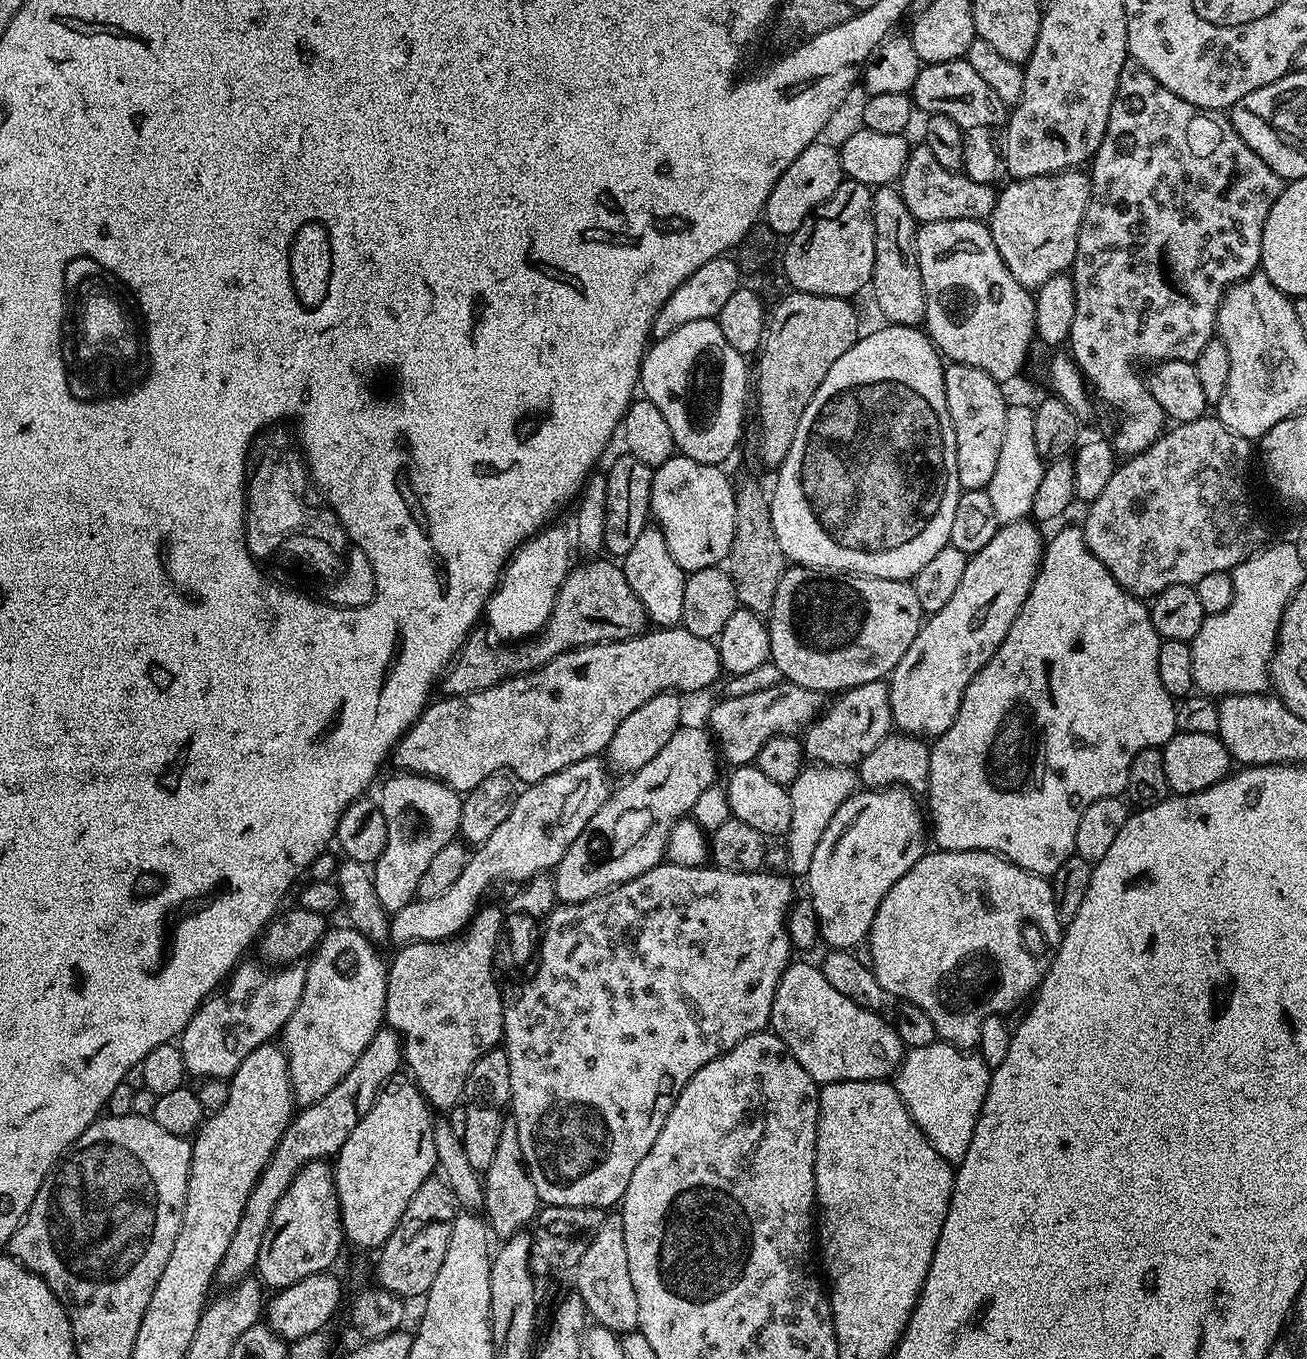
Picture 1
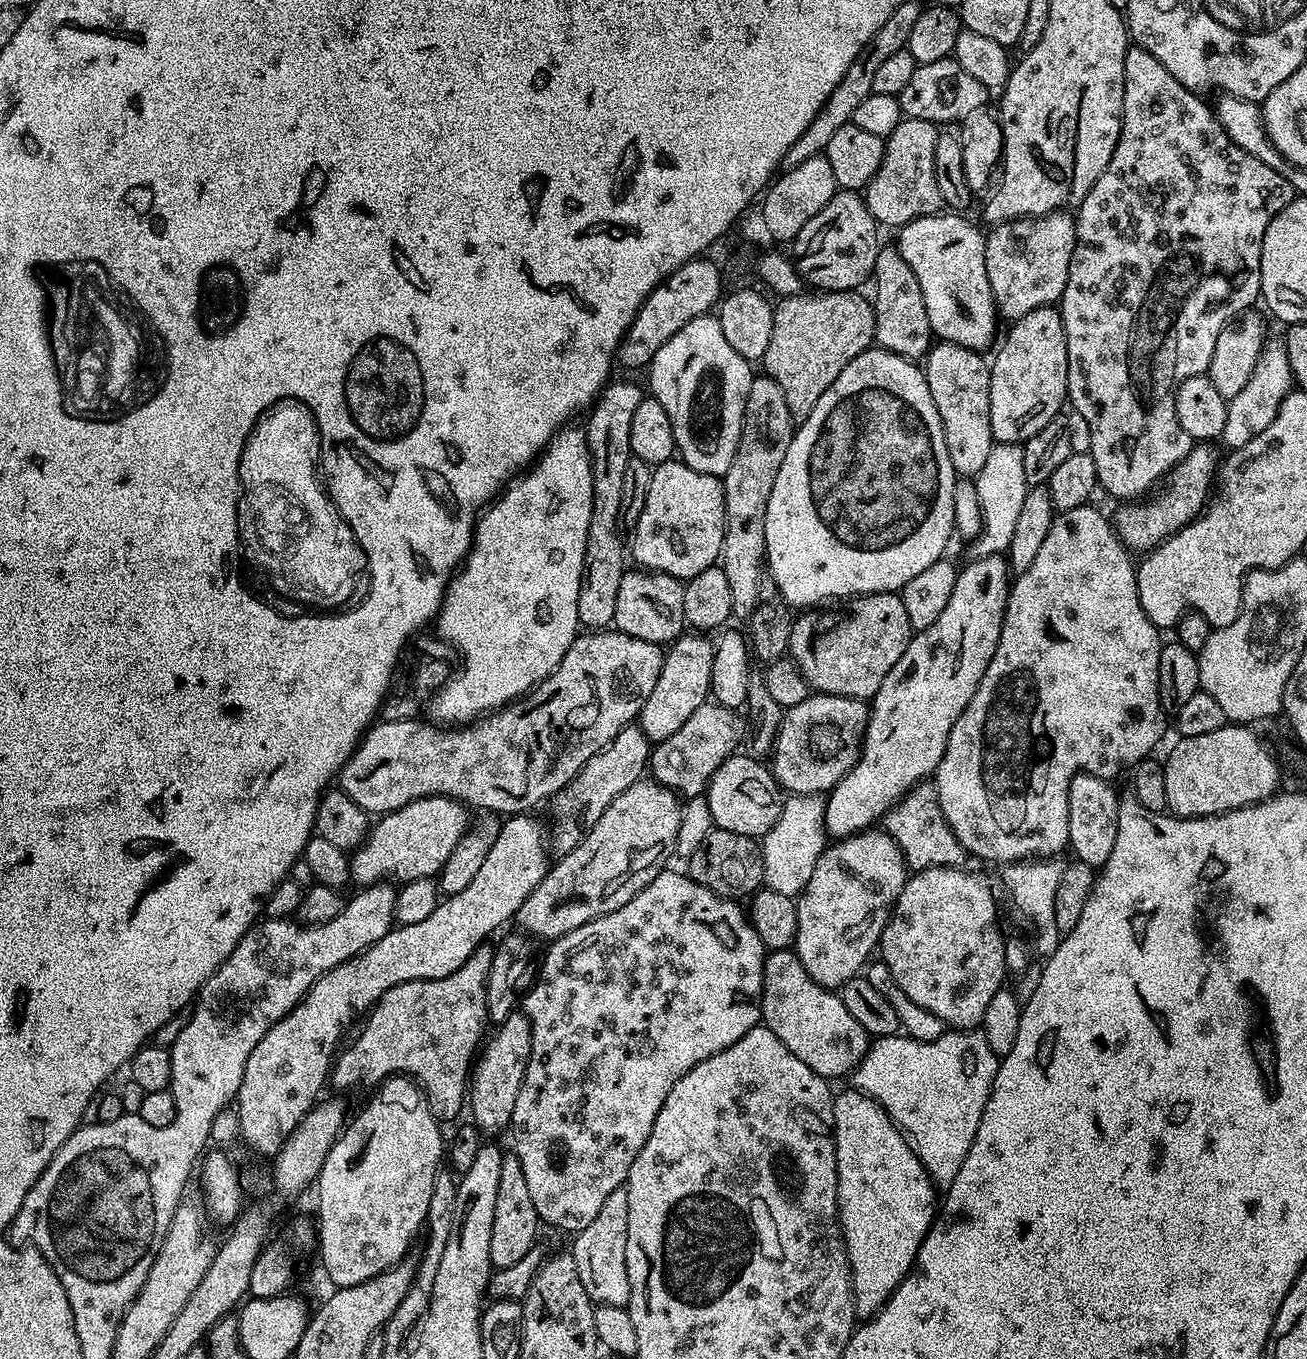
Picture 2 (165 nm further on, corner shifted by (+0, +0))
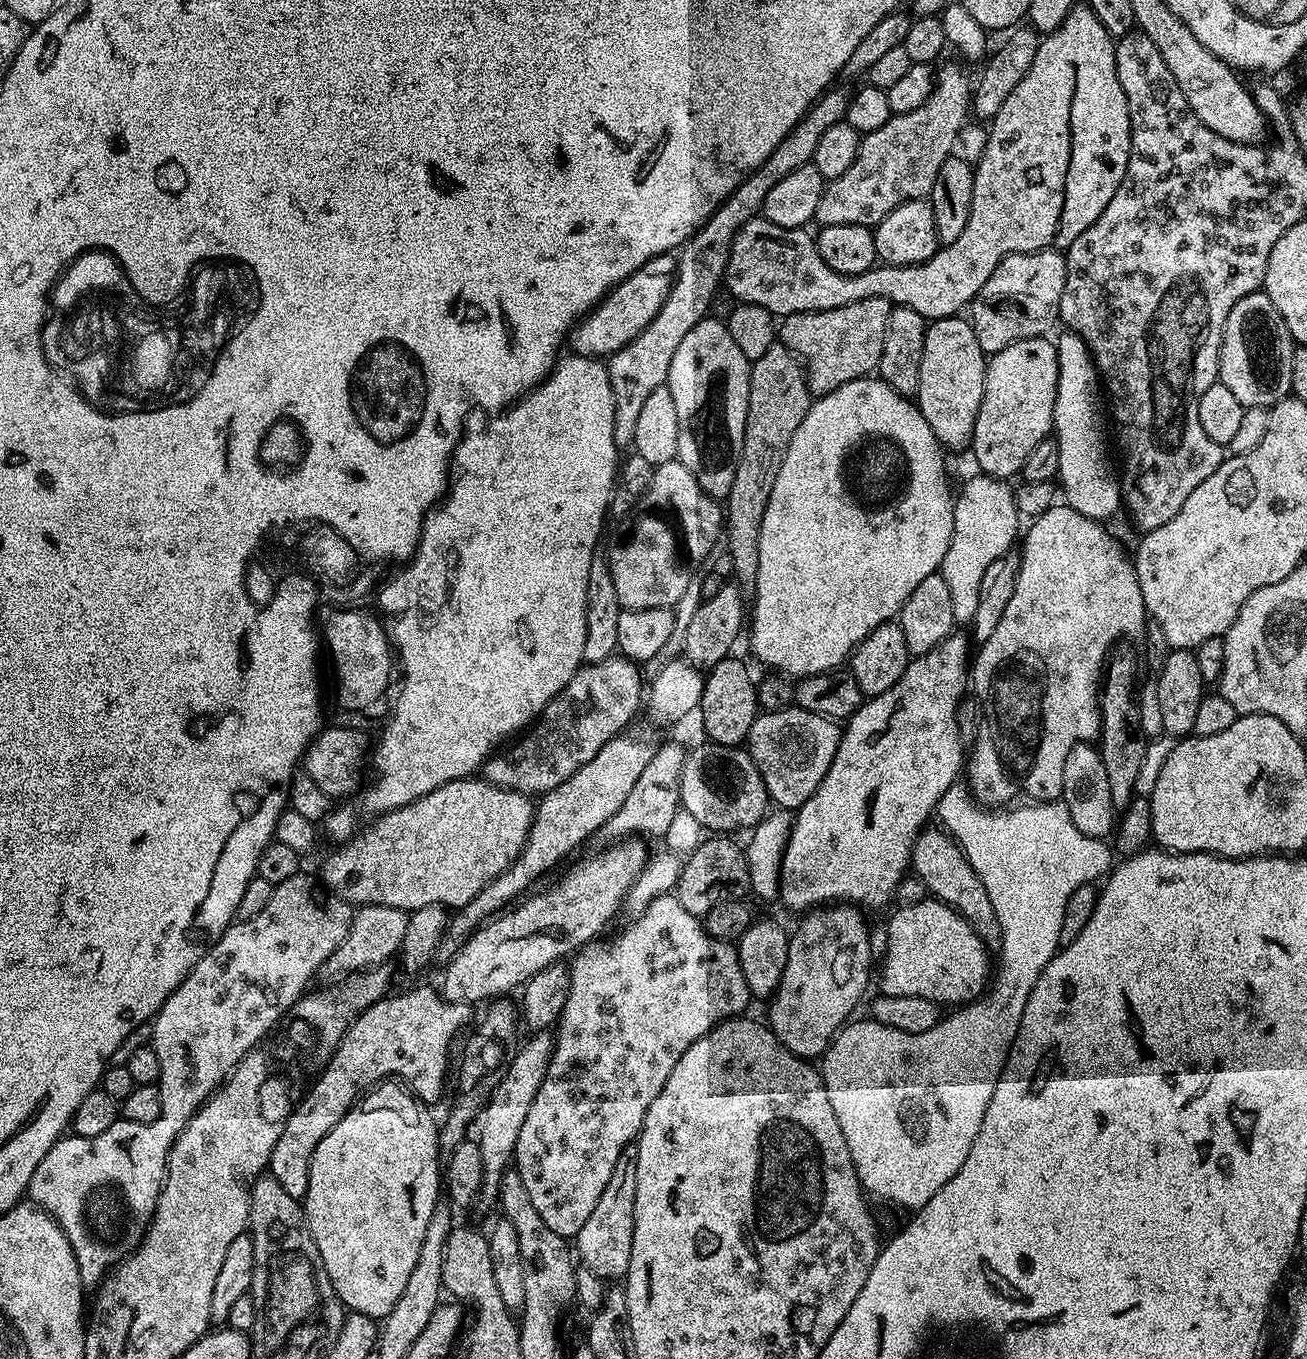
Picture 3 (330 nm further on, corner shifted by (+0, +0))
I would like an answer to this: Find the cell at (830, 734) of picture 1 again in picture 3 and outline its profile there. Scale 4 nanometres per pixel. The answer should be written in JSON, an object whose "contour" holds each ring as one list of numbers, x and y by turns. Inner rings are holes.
{"contour":[[795,706,757,715,748,731,746,751,760,771,773,805,798,810,816,793,822,778,826,778,826,770,830,770,830,762,834,762,841,731,837,721]]}

